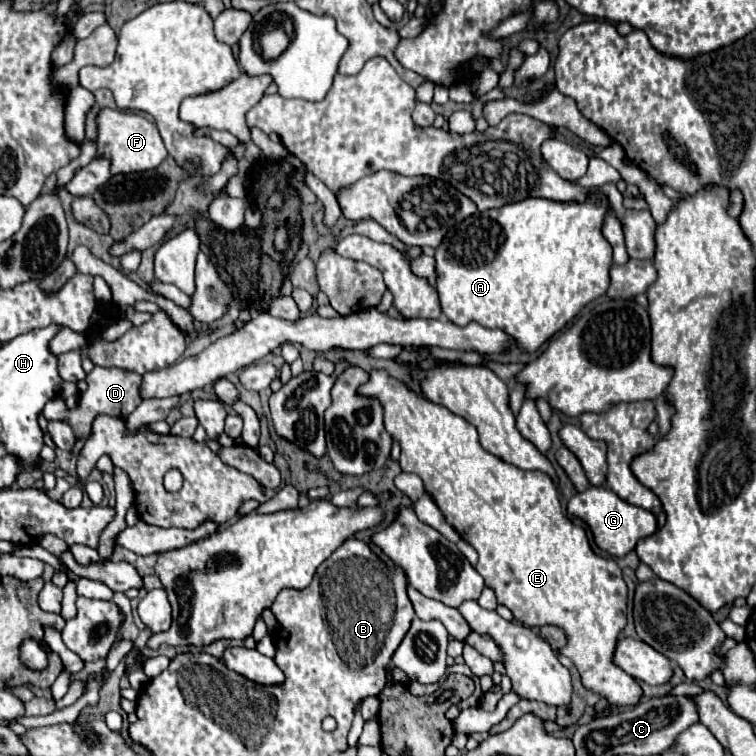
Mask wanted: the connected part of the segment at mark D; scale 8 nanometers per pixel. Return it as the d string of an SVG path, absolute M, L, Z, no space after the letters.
M95 366L89 374L87 374L87 390L79 394L77 404L69 410L63 398L53 398L49 400L49 404L45 404L45 418L47 420L63 420L67 422L77 438L87 440L91 434L91 424L99 414L107 414L107 416L115 416L121 420L127 420L128 415L141 403L142 399L139 395L139 387L142 383L142 376L129 372L129 370L119 370L119 368L101 368Z

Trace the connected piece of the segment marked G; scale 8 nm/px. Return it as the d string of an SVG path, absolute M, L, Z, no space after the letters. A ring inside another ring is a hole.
M589 486L585 492L575 494L569 500L567 510L569 510L569 514L581 518L589 526L593 540L601 550L605 550L617 558L631 552L641 538L647 538L657 532L657 516L651 510L633 506L603 486Z

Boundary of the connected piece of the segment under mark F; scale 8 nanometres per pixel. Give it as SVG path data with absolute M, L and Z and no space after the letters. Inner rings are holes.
M101 110L99 118L99 134L97 134L97 150L101 158L111 160L113 174L129 174L129 172L145 172L155 170L165 158L167 148L161 140L161 134L153 122L139 114L129 114L121 110Z

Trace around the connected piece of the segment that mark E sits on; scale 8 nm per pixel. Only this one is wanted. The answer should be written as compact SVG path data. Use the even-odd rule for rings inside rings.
M373 370L369 382L359 388L363 396L377 396L385 410L385 430L401 444L403 472L421 476L427 494L437 502L445 520L467 540L479 554L475 570L483 576L485 584L495 592L497 604L507 606L513 618L527 628L545 624L557 626L567 634L565 656L581 674L587 690L607 698L611 706L635 706L643 698L643 690L633 676L615 666L613 652L619 634L625 628L627 612L627 586L621 568L613 558L599 558L581 526L575 526L561 512L559 490L553 480L543 472L525 472L501 458L485 452L479 444L477 430L461 416L451 414L447 408L425 400L411 392L403 382L391 378L383 370Z

